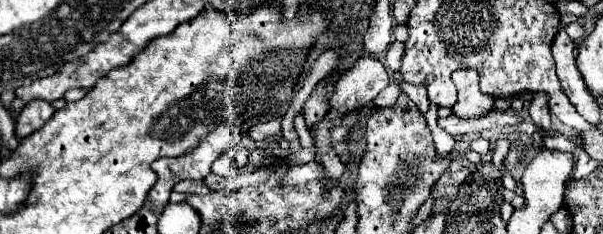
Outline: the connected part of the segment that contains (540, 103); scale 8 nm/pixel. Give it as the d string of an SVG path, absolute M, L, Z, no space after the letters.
M533 95L529 105L529 115L539 127L551 125L551 109L549 109L549 95Z

